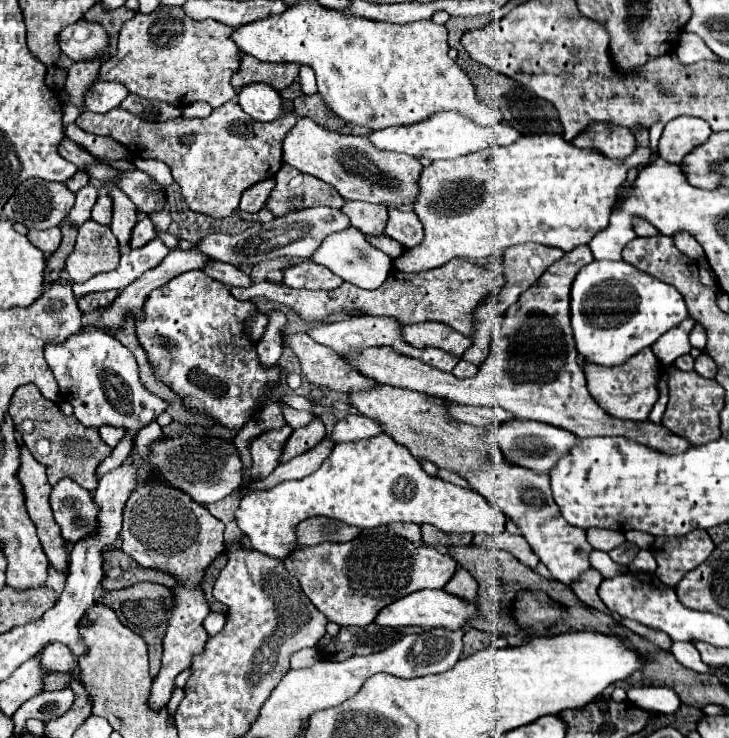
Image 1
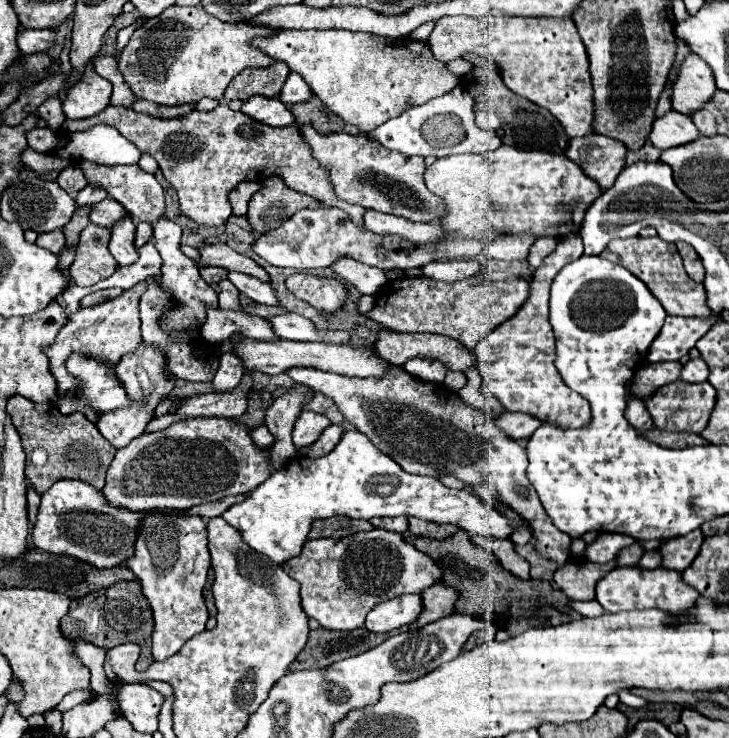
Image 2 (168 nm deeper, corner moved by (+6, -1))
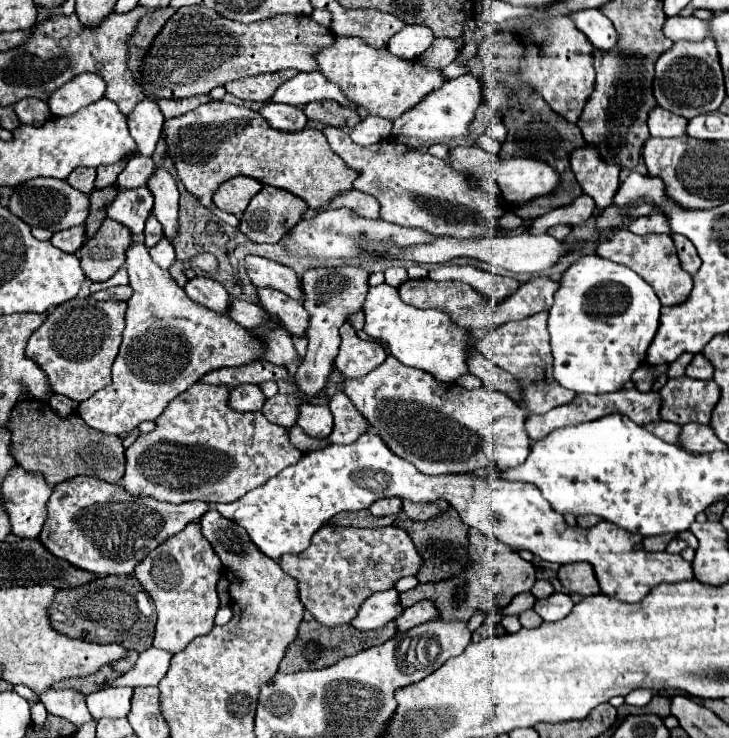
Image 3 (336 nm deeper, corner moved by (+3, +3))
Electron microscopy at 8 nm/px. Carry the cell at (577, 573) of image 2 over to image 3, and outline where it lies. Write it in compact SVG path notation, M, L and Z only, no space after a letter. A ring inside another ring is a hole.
M572 563L572 565L562 565L558 569L558 581L564 585L564 589L572 595L588 597L600 593L598 581L594 575L592 565L588 563Z

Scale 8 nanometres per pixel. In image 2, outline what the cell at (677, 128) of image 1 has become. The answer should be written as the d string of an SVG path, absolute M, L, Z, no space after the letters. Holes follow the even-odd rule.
M665 113L663 117L657 117L651 129L651 143L657 149L669 149L669 147L677 147L683 143L689 143L693 139L699 137L697 127L693 125L691 117L685 117L681 113Z

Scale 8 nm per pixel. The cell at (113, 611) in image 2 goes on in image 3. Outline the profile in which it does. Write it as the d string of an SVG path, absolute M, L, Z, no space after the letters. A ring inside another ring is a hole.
M98 577L92 583L58 591L52 607L50 621L58 633L72 639L96 641L96 643L118 643L124 649L146 651L152 647L156 613L150 597L136 577Z

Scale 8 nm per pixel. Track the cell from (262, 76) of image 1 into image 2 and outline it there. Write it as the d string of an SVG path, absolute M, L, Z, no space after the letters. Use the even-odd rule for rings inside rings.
M283 61L271 65L269 69L245 69L229 83L225 91L225 101L231 99L247 101L253 95L275 97L279 95L287 75L289 75L289 67Z

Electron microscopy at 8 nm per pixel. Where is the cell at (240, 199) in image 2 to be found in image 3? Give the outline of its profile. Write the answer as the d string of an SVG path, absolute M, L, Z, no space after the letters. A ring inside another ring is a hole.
M232 177L214 195L214 205L222 211L242 215L244 209L248 207L250 199L262 189L262 183L252 179L252 177Z

